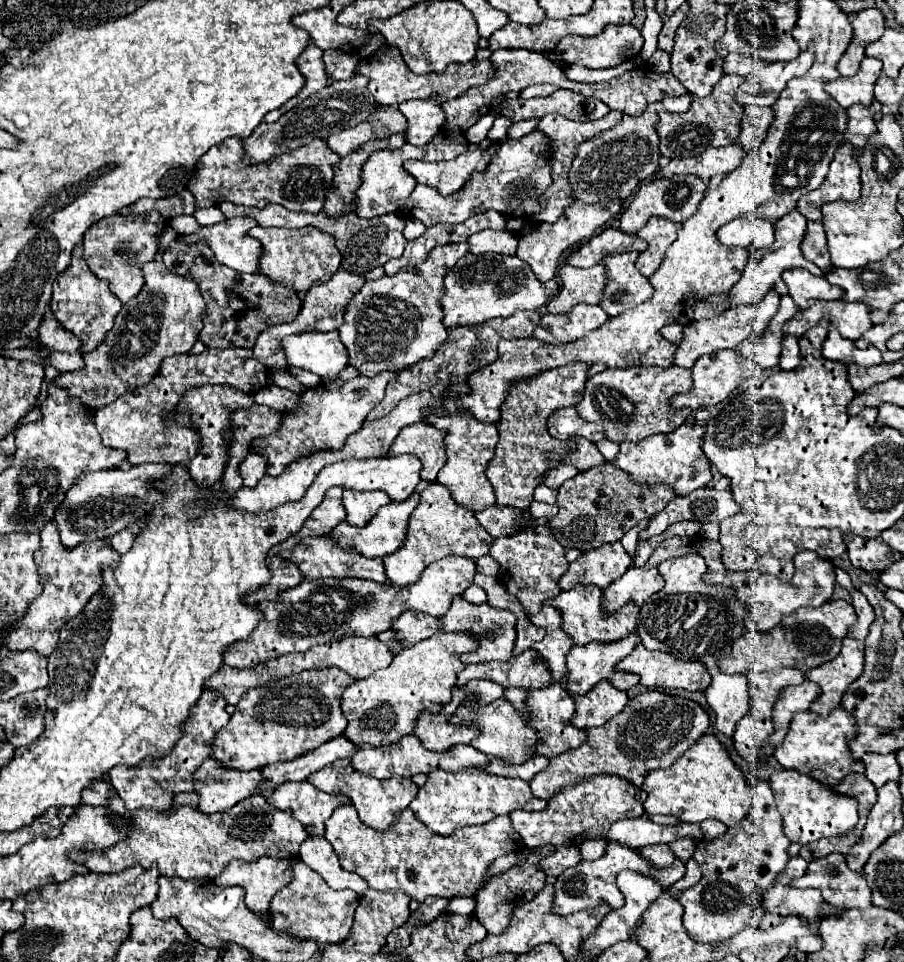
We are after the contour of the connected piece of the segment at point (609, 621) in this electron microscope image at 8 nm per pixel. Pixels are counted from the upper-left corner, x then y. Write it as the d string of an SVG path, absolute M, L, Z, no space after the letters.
M578 586L578 588L572 588L570 592L560 592L548 604L562 612L562 630L572 638L574 644L584 646L590 642L612 642L612 640L628 636L636 628L636 618L640 612L636 604L628 604L612 616L604 616L600 610L600 602L602 602L602 590L600 588Z

